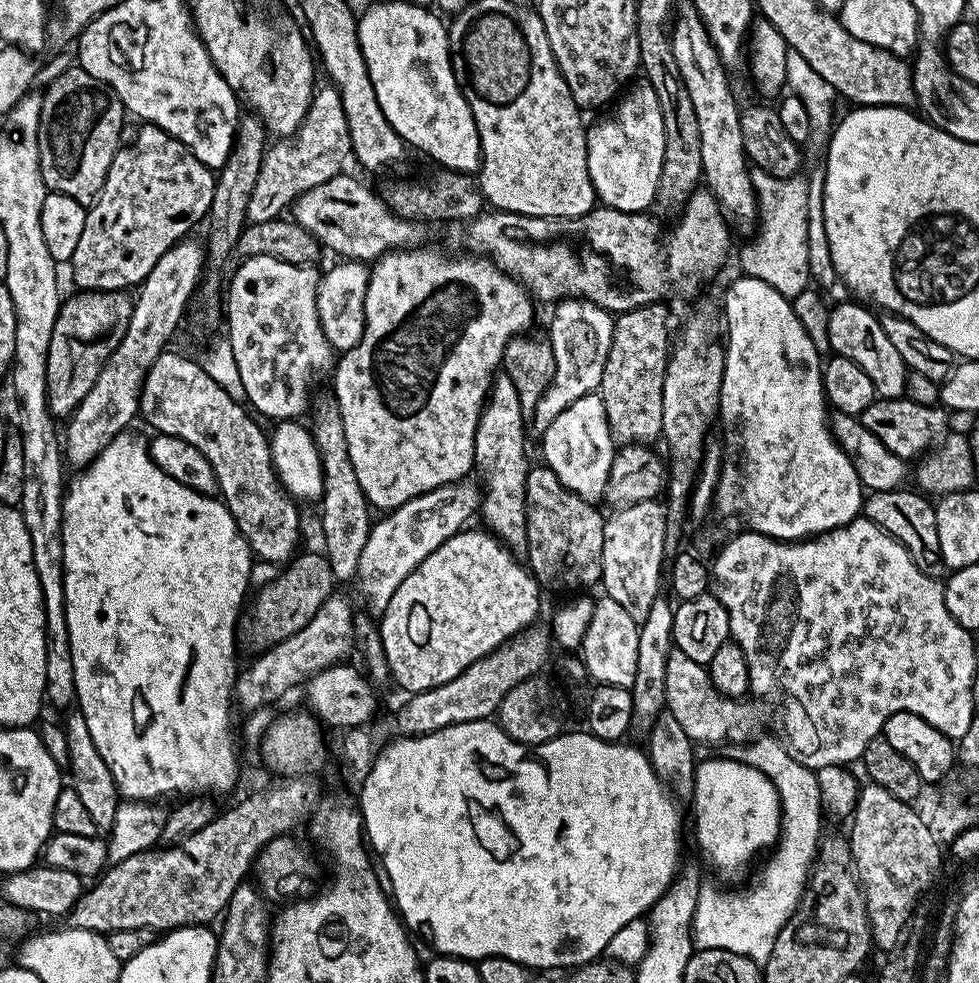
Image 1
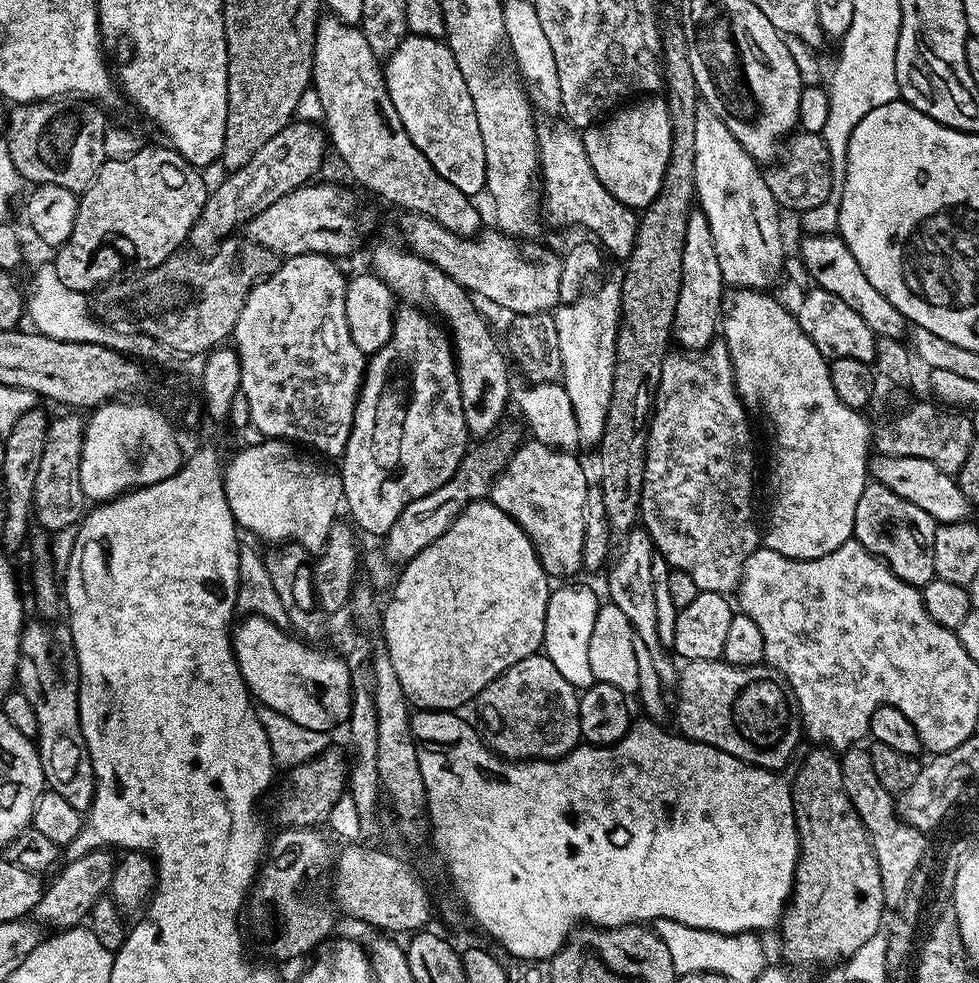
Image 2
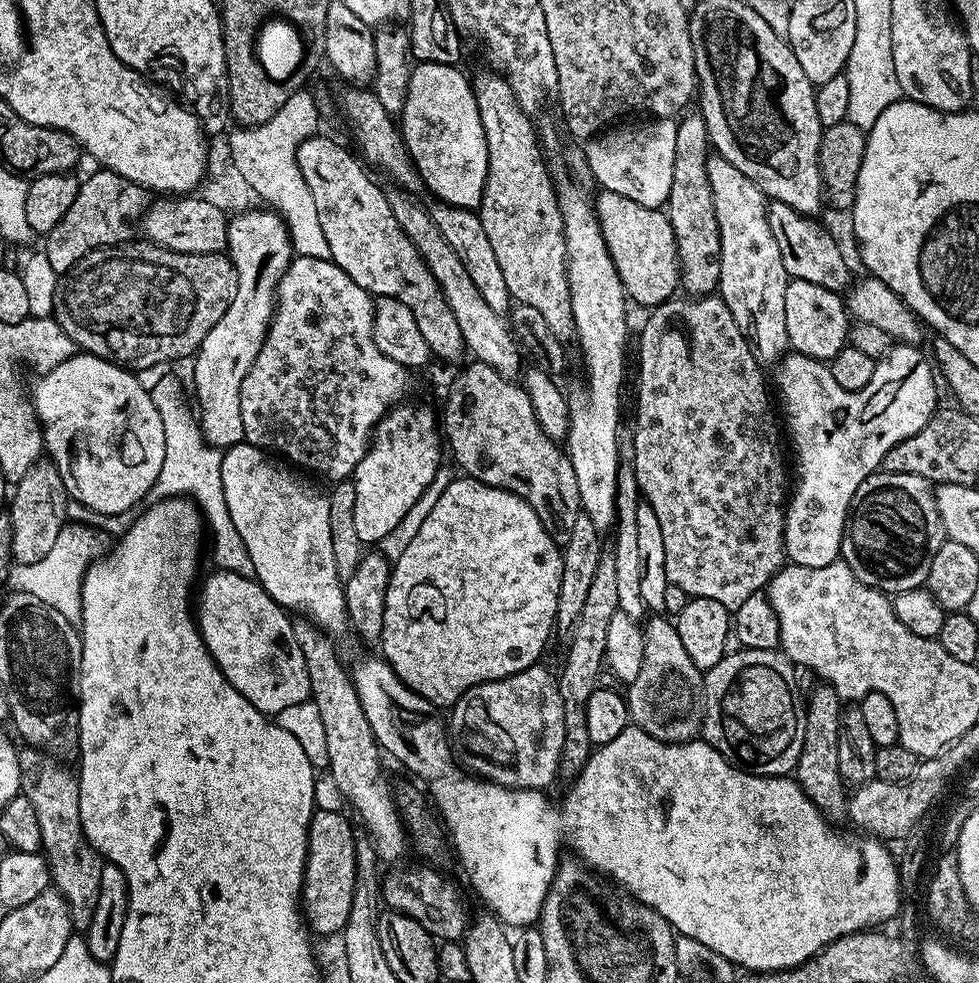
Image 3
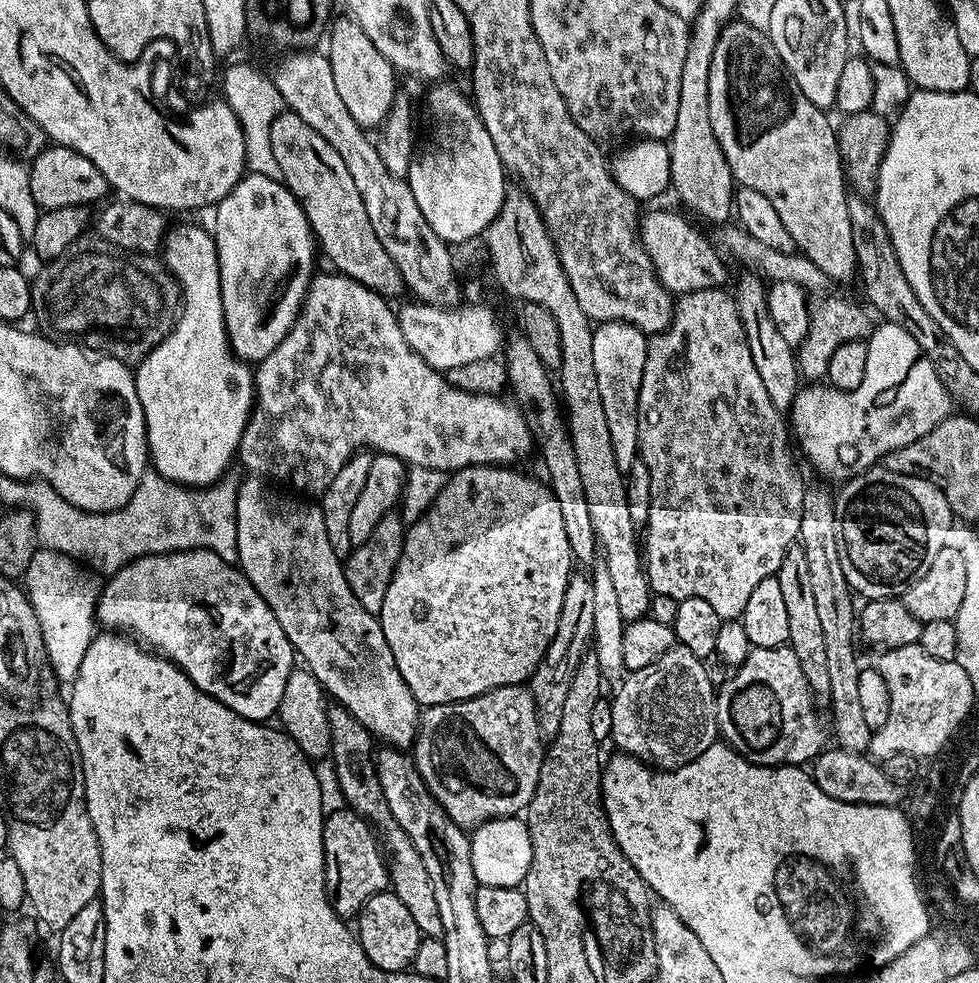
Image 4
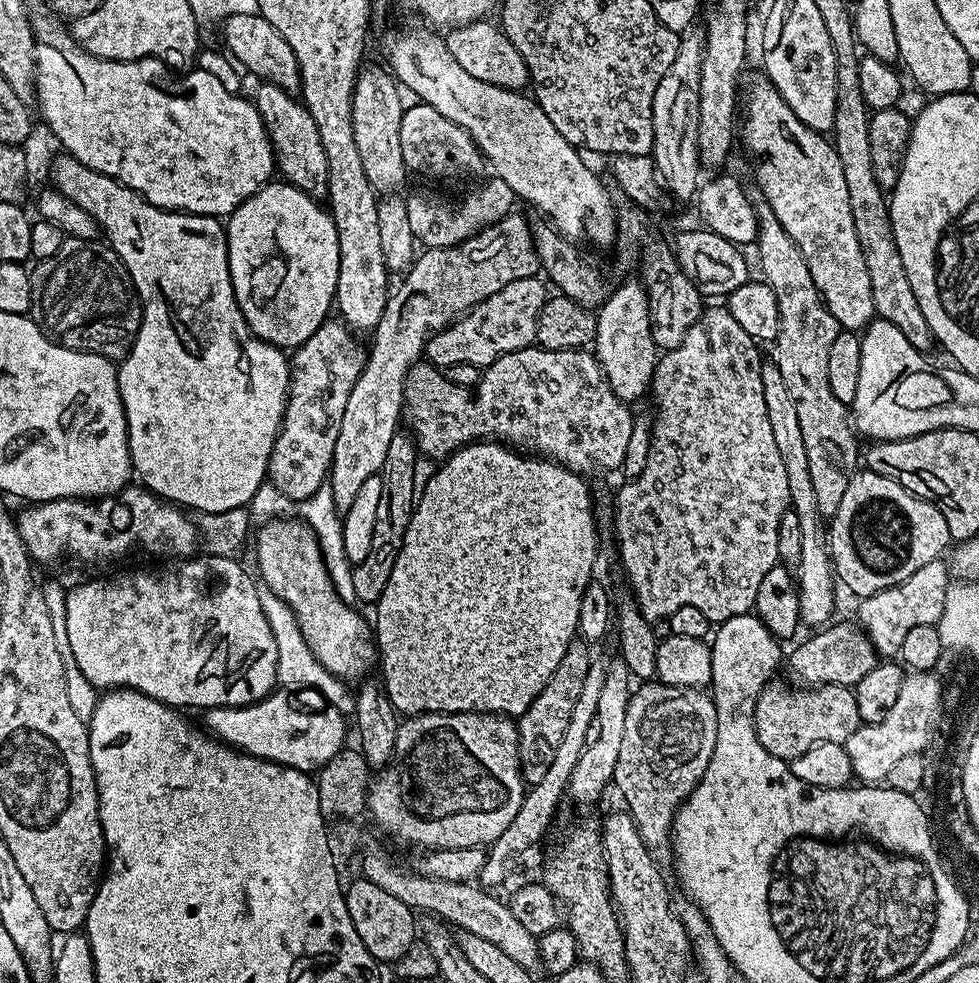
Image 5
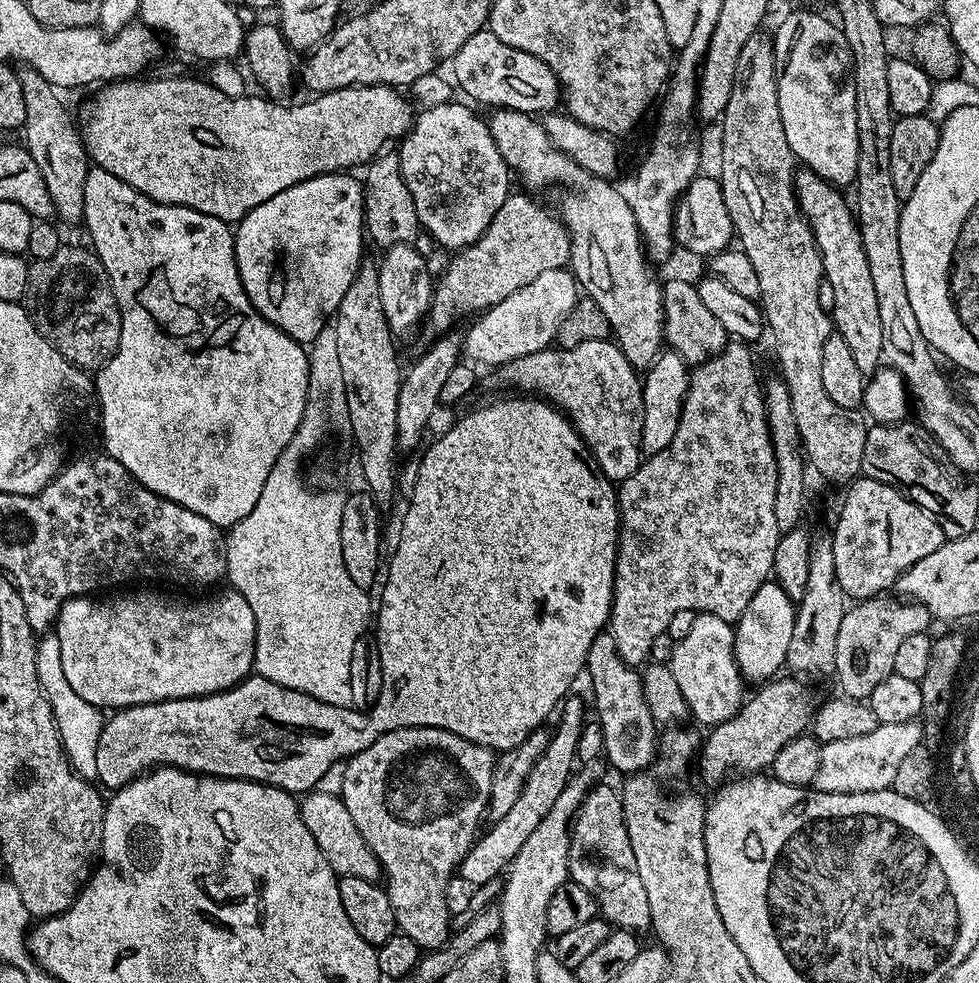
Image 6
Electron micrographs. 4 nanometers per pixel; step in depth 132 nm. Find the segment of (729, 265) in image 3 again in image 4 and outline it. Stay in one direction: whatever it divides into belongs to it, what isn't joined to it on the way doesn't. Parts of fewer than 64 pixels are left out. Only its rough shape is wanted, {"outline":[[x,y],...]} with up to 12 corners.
{"outline":[[765,281],[734,291],[750,358],[782,414],[802,384],[798,352],[778,334]]}

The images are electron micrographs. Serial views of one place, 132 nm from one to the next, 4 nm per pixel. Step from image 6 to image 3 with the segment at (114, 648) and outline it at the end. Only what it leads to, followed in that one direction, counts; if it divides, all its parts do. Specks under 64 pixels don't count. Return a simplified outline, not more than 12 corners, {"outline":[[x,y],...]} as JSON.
{"outline":[[223,570],[198,592],[204,645],[265,714],[312,691],[289,613]]}

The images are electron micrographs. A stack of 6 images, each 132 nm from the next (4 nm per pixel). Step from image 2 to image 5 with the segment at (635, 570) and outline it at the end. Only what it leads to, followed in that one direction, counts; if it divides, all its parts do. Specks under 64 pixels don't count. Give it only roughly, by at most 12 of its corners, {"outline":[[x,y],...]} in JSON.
{"outline":[[644,682],[612,779],[667,853],[720,717],[699,688]]}

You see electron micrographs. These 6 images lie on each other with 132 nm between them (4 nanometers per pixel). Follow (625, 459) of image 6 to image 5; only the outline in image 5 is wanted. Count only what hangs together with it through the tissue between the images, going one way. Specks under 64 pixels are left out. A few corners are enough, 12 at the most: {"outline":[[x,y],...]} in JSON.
{"outline":[[591,351],[502,354],[404,387],[416,447],[499,442],[623,469],[633,409]]}

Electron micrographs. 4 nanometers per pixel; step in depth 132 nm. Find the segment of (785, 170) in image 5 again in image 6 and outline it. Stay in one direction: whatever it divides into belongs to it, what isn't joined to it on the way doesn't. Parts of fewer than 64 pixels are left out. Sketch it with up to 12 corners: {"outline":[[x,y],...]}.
{"outline":[[795,173],[830,315],[858,370],[881,367],[878,297],[854,208],[837,185]]}

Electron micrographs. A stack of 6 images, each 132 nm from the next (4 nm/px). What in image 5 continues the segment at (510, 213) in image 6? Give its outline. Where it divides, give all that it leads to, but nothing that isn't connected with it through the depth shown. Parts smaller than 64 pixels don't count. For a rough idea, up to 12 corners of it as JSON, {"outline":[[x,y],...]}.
{"outline":[[526,217],[424,248],[346,398],[332,471],[350,510],[384,467],[427,340],[541,271]]}

